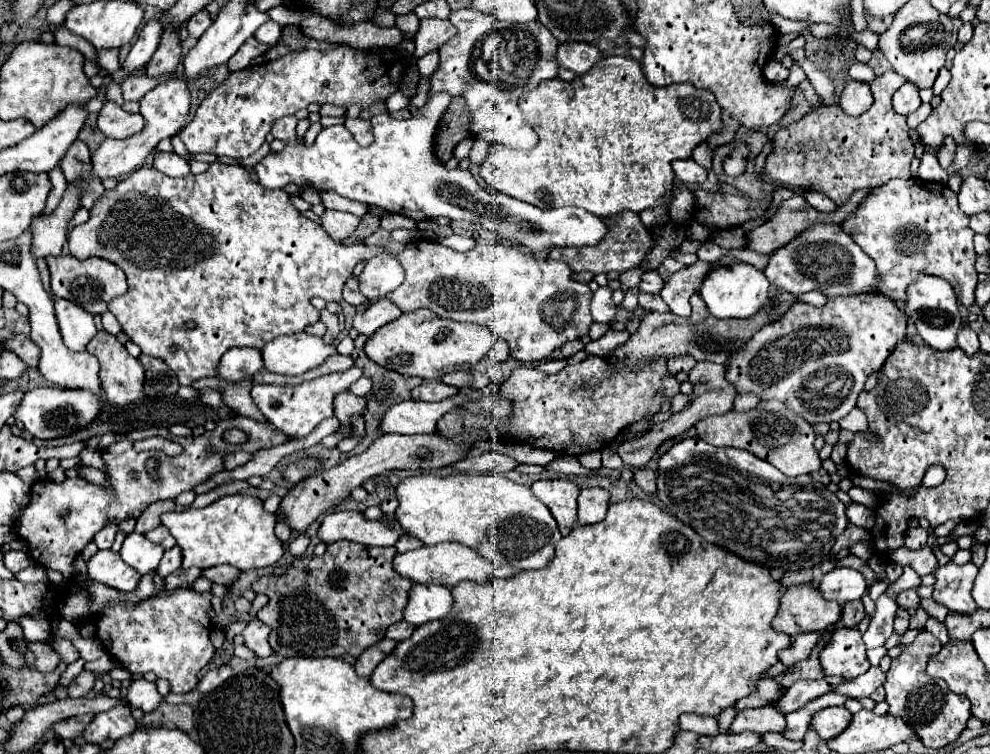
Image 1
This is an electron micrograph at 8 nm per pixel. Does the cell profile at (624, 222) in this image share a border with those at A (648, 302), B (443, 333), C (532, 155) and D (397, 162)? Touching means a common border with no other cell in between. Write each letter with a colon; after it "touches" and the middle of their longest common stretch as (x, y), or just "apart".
A: apart
B: apart
C: touches (622, 211)
D: touches (586, 245)

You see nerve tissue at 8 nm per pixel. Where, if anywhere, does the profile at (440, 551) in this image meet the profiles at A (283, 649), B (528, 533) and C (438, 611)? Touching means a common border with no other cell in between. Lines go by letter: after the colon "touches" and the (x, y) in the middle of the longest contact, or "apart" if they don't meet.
A: touches (398, 572)
B: touches (463, 545)
C: touches (433, 583)

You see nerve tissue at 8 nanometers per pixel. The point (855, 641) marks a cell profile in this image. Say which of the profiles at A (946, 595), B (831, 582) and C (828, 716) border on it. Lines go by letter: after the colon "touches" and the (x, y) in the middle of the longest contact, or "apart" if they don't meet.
A: apart
B: apart
C: apart

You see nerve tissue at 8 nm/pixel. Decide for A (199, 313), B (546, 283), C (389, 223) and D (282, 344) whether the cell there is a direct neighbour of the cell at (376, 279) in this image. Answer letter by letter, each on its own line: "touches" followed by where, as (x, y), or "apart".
A: touches (379, 255)
B: touches (404, 275)
C: apart
D: apart

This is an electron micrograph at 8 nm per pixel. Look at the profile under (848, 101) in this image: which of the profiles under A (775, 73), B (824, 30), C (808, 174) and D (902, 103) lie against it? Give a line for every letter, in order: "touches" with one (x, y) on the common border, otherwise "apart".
A: apart
B: apart
C: touches (861, 113)
D: apart

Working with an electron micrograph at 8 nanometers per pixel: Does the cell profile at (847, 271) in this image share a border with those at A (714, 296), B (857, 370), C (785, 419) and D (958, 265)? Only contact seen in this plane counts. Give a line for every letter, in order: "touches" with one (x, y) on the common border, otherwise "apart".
A: touches (767, 279)
B: touches (854, 294)
C: apart
D: touches (864, 253)

